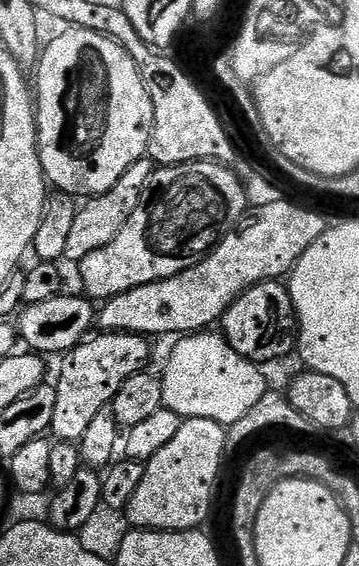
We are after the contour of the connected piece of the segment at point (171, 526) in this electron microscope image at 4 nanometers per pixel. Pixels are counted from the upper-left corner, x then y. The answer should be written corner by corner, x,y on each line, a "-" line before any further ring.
187,419
182,422
179,433
169,444
163,445
155,457
145,463
143,481
135,497
131,497
127,516
134,528
146,531
192,531
202,526
201,522
209,515
213,507
213,490
217,487
217,478
221,475
221,458
227,455
225,437
227,431
222,424
210,419

